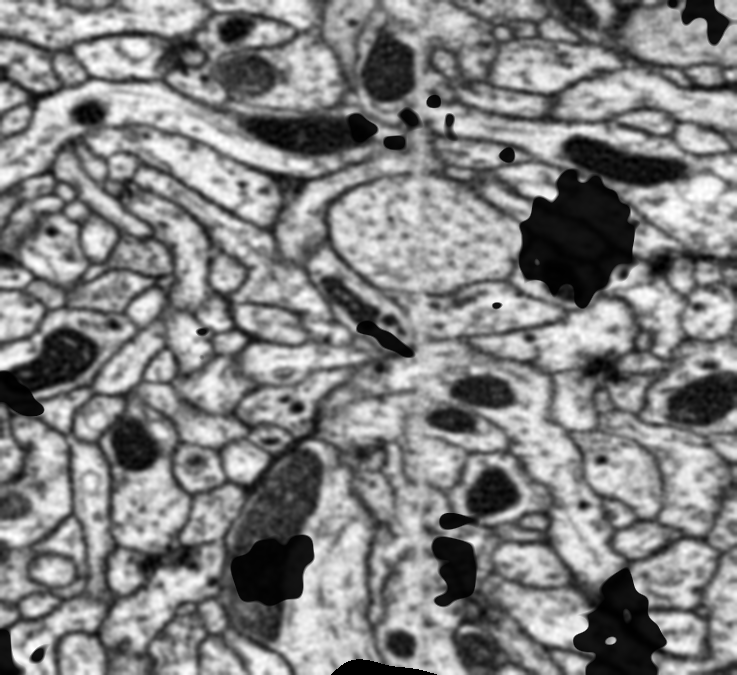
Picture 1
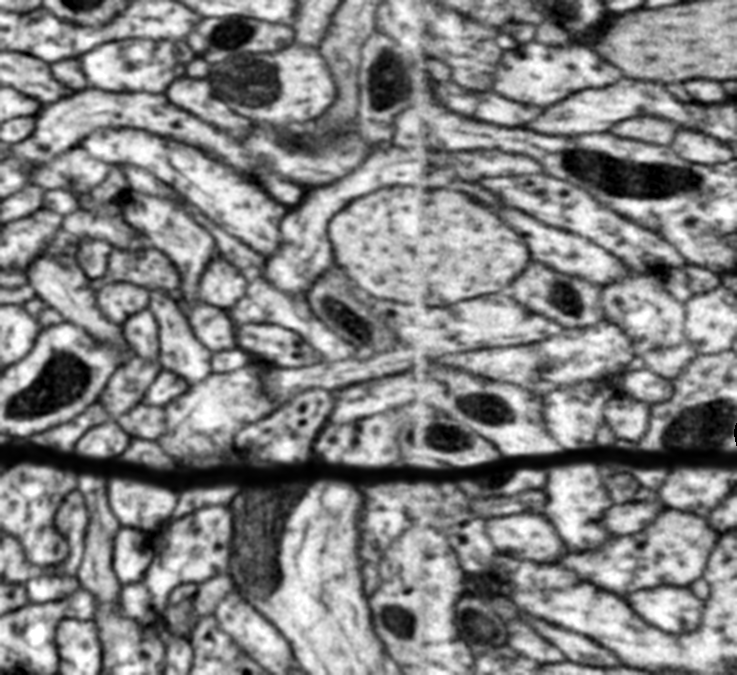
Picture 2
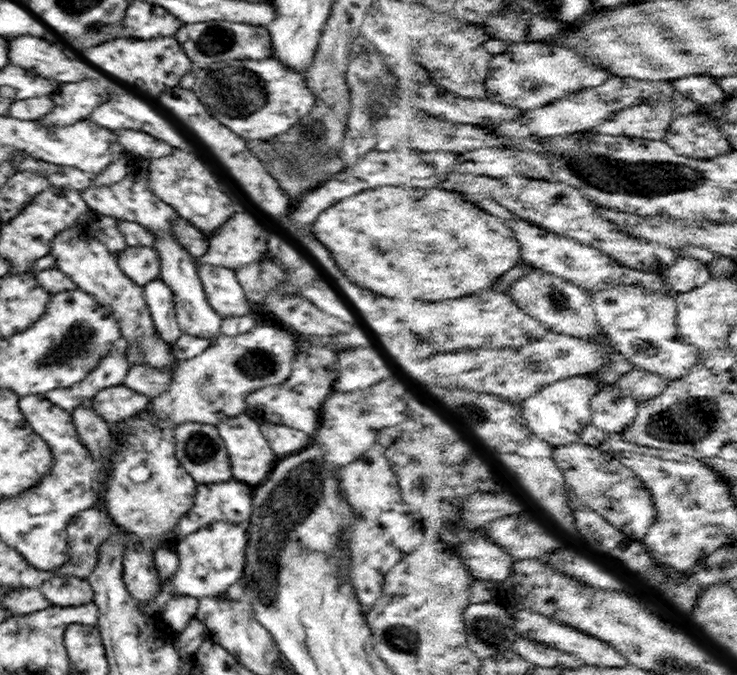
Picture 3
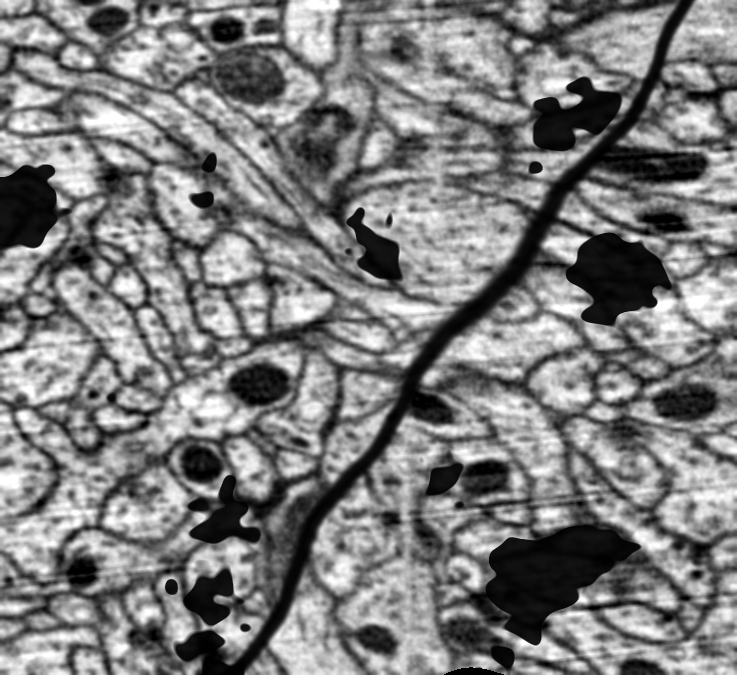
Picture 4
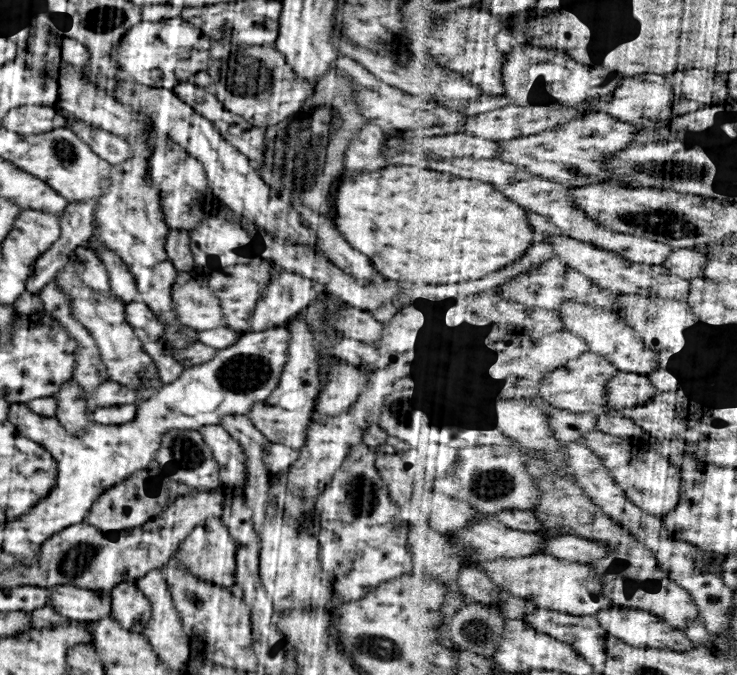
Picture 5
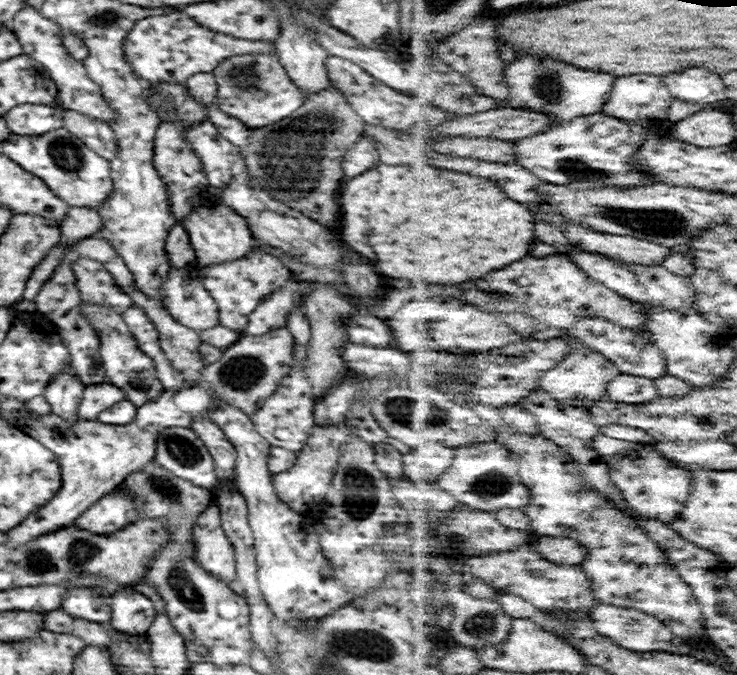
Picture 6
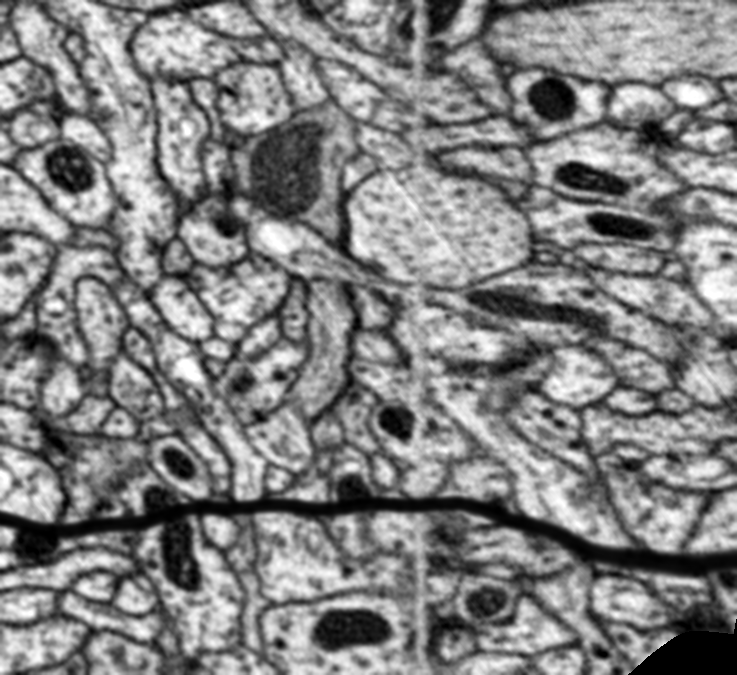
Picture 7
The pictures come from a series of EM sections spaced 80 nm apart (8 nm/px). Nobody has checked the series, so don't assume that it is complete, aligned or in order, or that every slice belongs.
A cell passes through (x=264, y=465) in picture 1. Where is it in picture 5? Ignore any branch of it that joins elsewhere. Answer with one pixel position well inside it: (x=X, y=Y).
(x=229, y=453)

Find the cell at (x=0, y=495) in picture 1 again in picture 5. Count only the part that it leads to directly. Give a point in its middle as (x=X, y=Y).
(x=242, y=375)

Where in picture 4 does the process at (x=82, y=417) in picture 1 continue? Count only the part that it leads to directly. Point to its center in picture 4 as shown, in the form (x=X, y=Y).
(x=111, y=419)

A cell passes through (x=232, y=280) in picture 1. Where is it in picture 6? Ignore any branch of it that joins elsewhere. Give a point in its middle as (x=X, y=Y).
(x=219, y=235)

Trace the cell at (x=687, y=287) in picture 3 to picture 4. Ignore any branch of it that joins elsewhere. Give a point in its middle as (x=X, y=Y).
(x=687, y=259)

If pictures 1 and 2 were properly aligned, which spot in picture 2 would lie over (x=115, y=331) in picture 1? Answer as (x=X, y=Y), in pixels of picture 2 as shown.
(x=114, y=350)

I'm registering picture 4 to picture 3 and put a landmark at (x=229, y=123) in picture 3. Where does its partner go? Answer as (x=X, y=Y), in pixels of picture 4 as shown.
(x=247, y=108)

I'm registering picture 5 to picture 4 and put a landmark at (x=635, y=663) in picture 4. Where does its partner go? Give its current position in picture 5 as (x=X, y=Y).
(x=644, y=669)

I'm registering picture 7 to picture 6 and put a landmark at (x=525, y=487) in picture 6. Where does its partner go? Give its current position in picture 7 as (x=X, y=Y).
(x=524, y=508)

